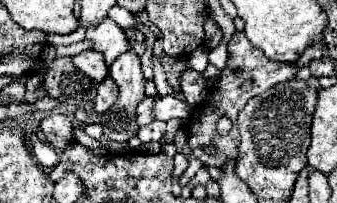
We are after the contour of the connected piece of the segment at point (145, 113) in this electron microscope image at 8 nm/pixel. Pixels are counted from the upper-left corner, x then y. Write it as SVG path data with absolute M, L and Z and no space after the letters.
M145 98L139 106L137 106L137 122L141 124L141 126L147 126L149 122L153 122L155 120L155 114L153 114L153 102L155 102L157 98Z

